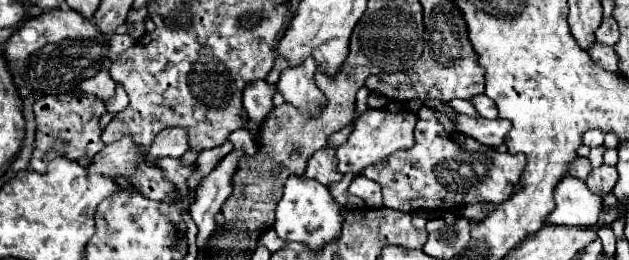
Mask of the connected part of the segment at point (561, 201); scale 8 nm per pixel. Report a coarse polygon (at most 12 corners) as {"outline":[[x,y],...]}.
{"outline":[[574,176],[560,180],[550,224],[594,226],[602,198]]}

